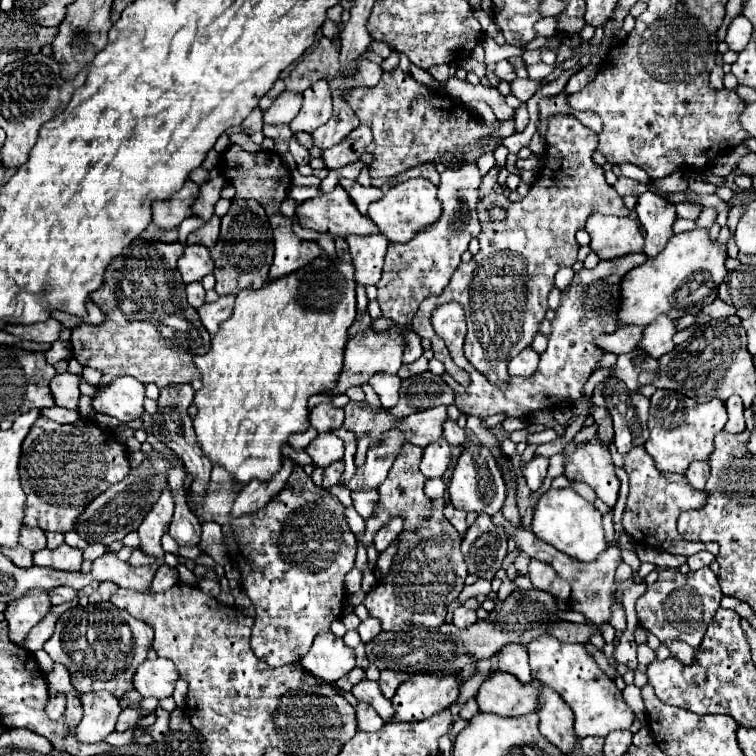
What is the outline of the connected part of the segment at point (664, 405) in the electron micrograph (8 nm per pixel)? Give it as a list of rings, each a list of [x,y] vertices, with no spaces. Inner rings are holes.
[[[657,390],[651,396],[649,412],[649,440],[645,442],[647,454],[655,460],[657,470],[685,474],[687,466],[695,460],[707,460],[713,450],[713,438],[723,430],[727,422],[727,410],[721,400],[699,404],[673,390]]]

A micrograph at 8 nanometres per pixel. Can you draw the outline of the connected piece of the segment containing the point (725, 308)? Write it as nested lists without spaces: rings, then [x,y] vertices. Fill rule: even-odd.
[[[713,300],[709,306],[705,306],[703,310],[701,310],[701,314],[699,314],[699,318],[697,318],[697,324],[705,324],[705,322],[709,322],[709,320],[713,320],[713,318],[725,318],[725,316],[733,316],[737,310],[735,310],[735,306],[729,306],[729,304],[725,304],[723,300]]]

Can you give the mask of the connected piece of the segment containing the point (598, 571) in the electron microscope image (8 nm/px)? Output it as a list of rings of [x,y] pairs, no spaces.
[[[497,512],[497,514],[493,516],[493,522],[501,524],[501,526],[507,530],[507,534],[517,540],[517,544],[521,546],[521,550],[525,550],[531,558],[537,558],[539,562],[551,564],[553,570],[555,570],[563,580],[567,580],[567,582],[571,584],[571,588],[575,590],[575,596],[569,598],[569,600],[571,600],[571,608],[575,608],[577,612],[585,614],[587,620],[591,620],[593,624],[605,624],[605,622],[609,622],[609,618],[611,618],[611,606],[613,606],[613,598],[611,598],[611,596],[613,596],[613,586],[615,586],[615,570],[617,570],[617,566],[619,566],[619,550],[617,550],[613,544],[611,544],[595,562],[585,564],[585,562],[579,562],[579,560],[575,560],[575,558],[571,558],[571,556],[555,550],[555,548],[549,546],[547,542],[539,540],[531,530],[523,530],[521,526],[515,528],[511,522],[507,522],[507,520],[501,516],[501,512]]]

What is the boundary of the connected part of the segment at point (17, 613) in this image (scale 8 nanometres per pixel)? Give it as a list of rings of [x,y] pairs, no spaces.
[[[29,592],[29,596],[7,604],[5,620],[9,624],[9,640],[17,646],[25,646],[29,630],[49,614],[51,606],[47,592]]]

